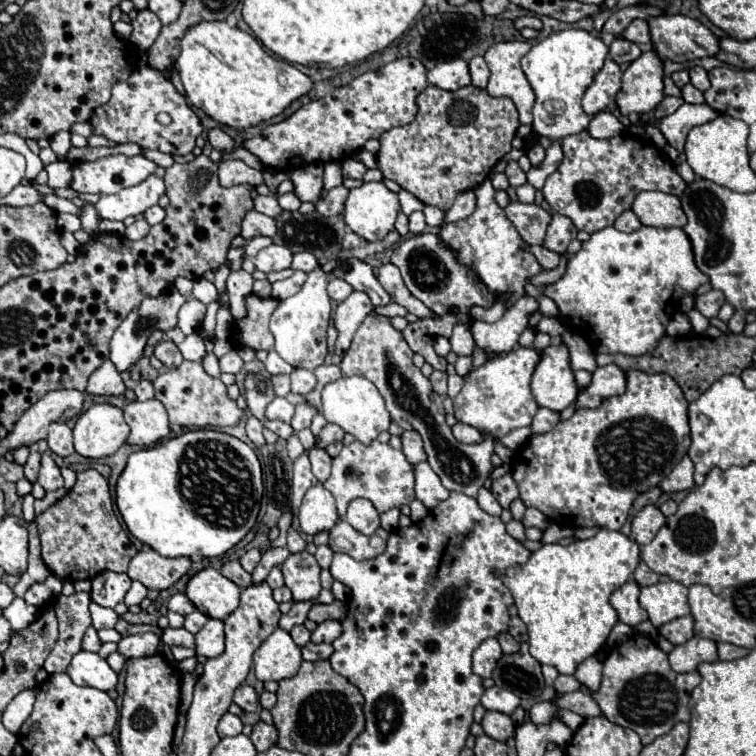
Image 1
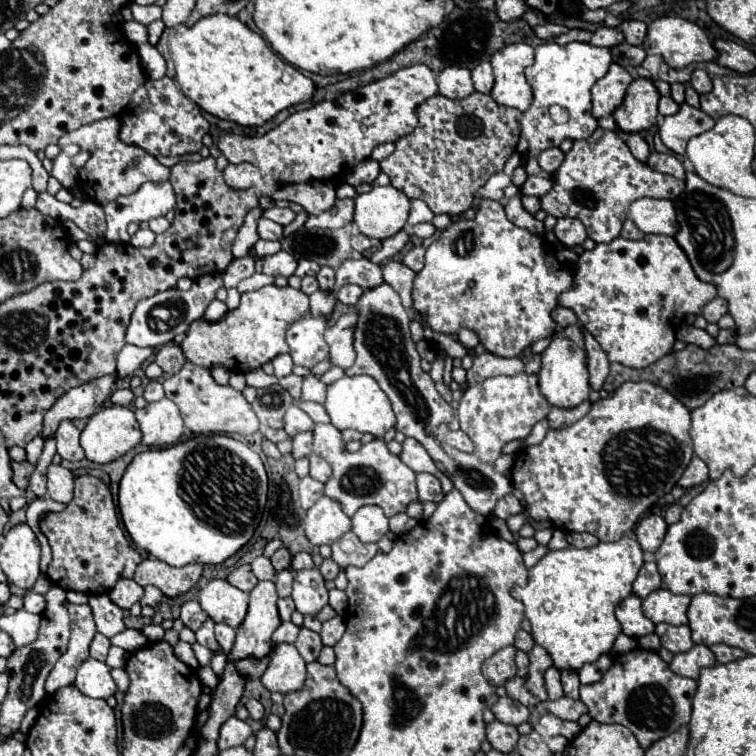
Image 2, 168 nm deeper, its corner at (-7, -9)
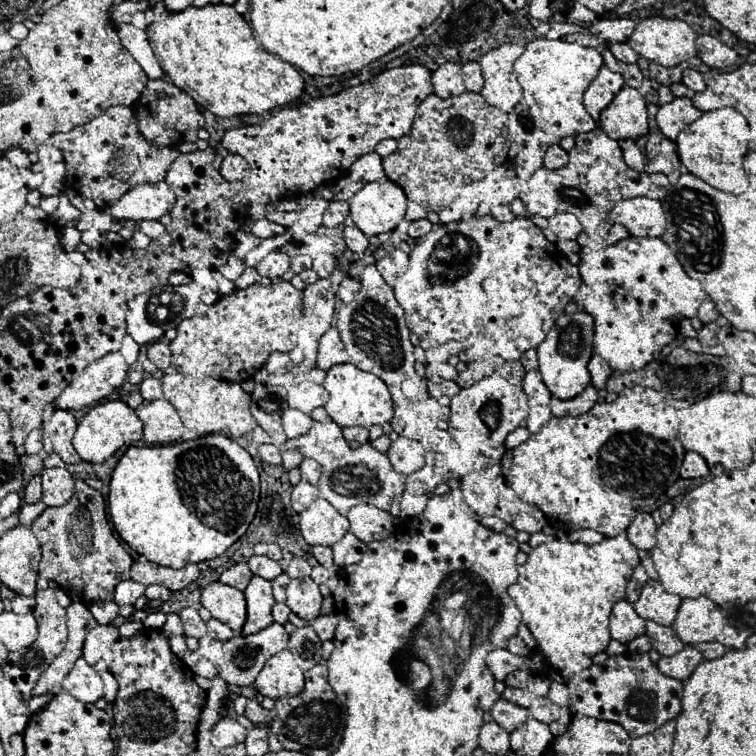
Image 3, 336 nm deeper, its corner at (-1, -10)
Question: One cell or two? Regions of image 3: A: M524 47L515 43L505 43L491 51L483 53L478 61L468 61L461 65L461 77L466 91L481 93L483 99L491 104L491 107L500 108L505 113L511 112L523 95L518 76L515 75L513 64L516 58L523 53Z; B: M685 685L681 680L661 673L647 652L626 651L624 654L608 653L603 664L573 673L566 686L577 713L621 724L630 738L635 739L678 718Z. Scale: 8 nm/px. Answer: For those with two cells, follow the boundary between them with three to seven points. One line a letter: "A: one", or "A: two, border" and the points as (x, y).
A: two, border (478, 60), (483, 79), (481, 92)
B: one

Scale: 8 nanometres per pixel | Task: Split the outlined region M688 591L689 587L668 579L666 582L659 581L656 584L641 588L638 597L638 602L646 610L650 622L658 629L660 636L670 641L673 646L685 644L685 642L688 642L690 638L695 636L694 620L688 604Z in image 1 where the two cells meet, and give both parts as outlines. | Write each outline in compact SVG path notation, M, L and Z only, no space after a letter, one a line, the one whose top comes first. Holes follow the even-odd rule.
M668 579L641 588L638 602L646 610L650 622L658 629L666 622L691 615L688 591L689 587Z
M692 615L681 616L681 618L666 622L666 624L659 626L658 632L661 637L666 638L673 646L685 644L685 642L695 636Z

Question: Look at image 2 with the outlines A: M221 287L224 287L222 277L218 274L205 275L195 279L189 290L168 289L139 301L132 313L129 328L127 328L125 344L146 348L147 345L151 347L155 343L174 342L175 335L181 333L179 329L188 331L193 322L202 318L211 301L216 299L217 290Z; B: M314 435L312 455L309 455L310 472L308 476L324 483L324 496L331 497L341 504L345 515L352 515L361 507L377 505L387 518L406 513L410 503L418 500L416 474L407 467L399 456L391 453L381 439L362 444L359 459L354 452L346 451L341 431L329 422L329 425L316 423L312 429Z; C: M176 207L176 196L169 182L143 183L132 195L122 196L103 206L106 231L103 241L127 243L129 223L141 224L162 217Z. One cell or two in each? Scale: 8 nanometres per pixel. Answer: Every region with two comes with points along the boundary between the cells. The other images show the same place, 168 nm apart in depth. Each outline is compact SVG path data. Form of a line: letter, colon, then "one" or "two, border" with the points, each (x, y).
A: one
B: two, border (313, 453), (322, 456), (331, 467), (331, 475), (324, 484)
C: one

